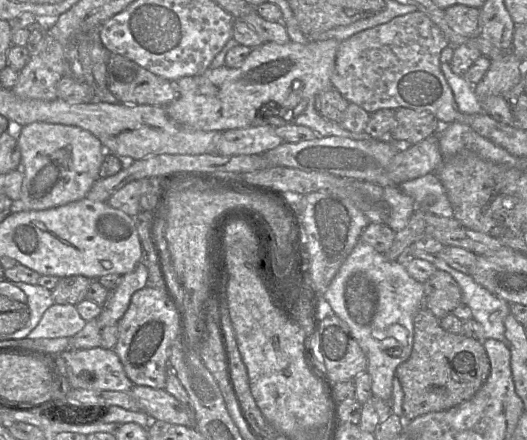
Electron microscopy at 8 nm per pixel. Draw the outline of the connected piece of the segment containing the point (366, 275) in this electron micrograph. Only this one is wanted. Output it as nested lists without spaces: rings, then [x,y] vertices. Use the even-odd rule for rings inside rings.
[[[359,240],[330,282],[323,298],[347,323],[367,357],[372,396],[391,403],[396,368],[412,352],[416,312],[423,307],[423,284],[406,271],[404,260],[391,261]]]

